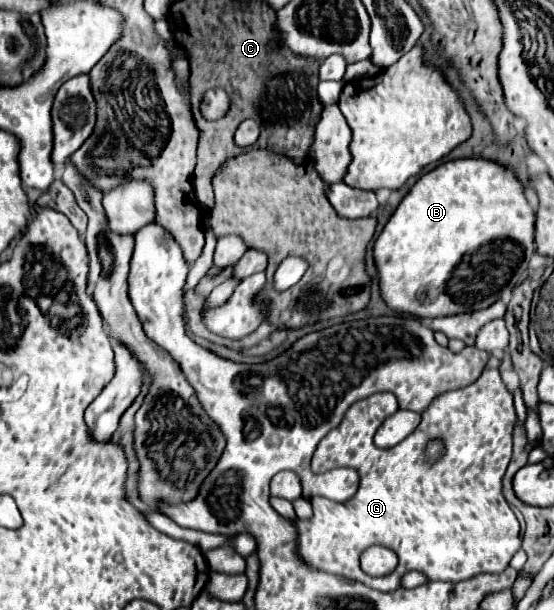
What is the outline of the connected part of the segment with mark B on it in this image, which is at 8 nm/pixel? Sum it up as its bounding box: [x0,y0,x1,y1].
[373,159,535,319]

